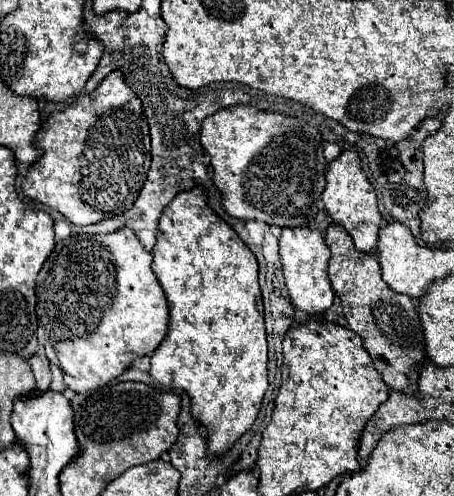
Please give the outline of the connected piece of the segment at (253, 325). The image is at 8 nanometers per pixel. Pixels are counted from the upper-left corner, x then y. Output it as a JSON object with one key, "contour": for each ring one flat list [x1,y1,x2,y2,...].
{"contour":[[204,188,176,194,166,206,160,216,152,254,152,270,168,298,170,322,166,338,152,354,150,376,164,390,184,390,188,394,192,418,206,428,206,458,212,460,226,454,238,438,252,428,268,388,268,352,262,294,258,286,258,262,238,234,206,206]]}

